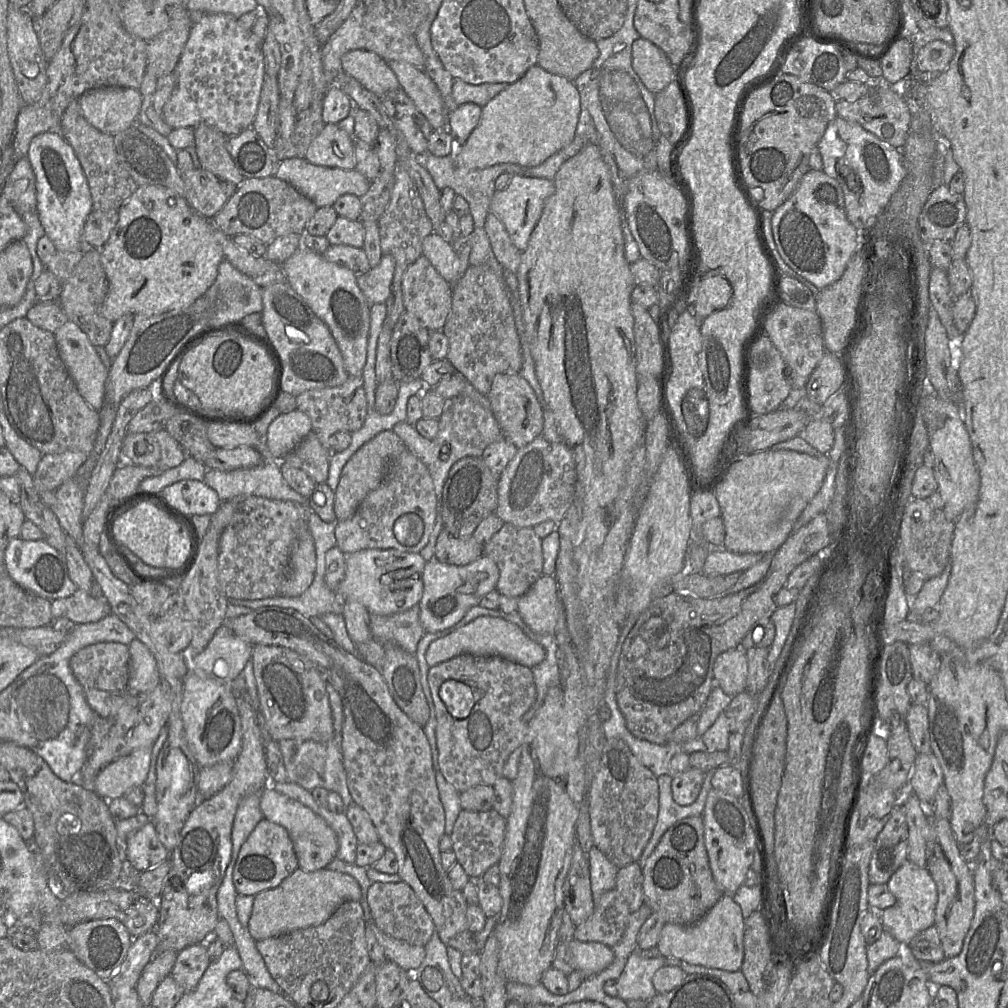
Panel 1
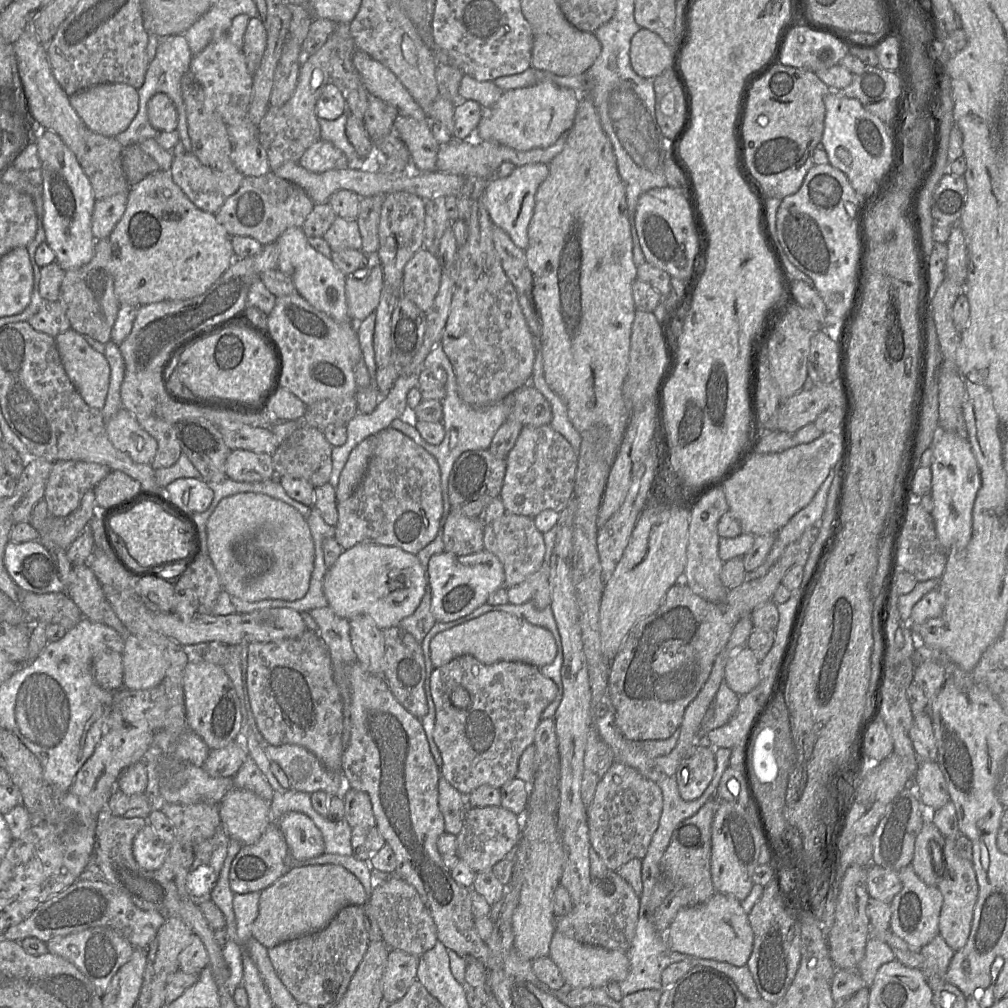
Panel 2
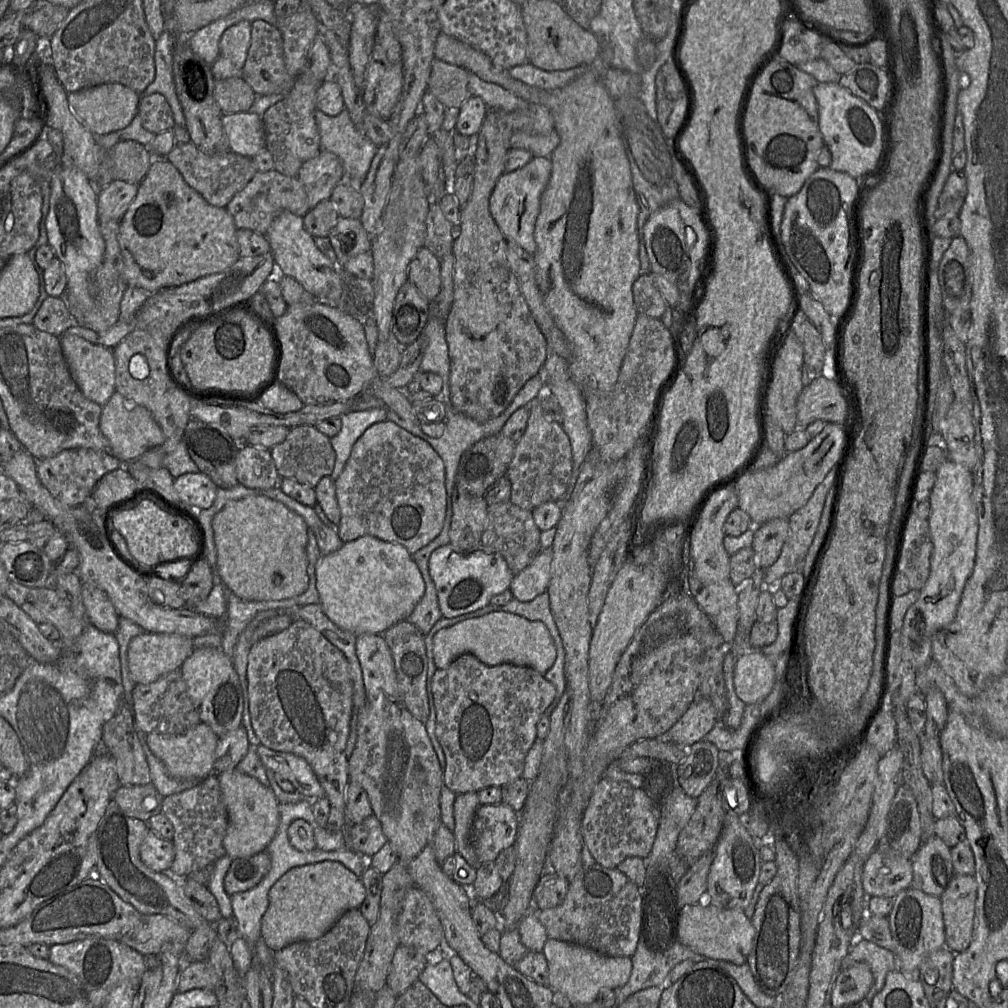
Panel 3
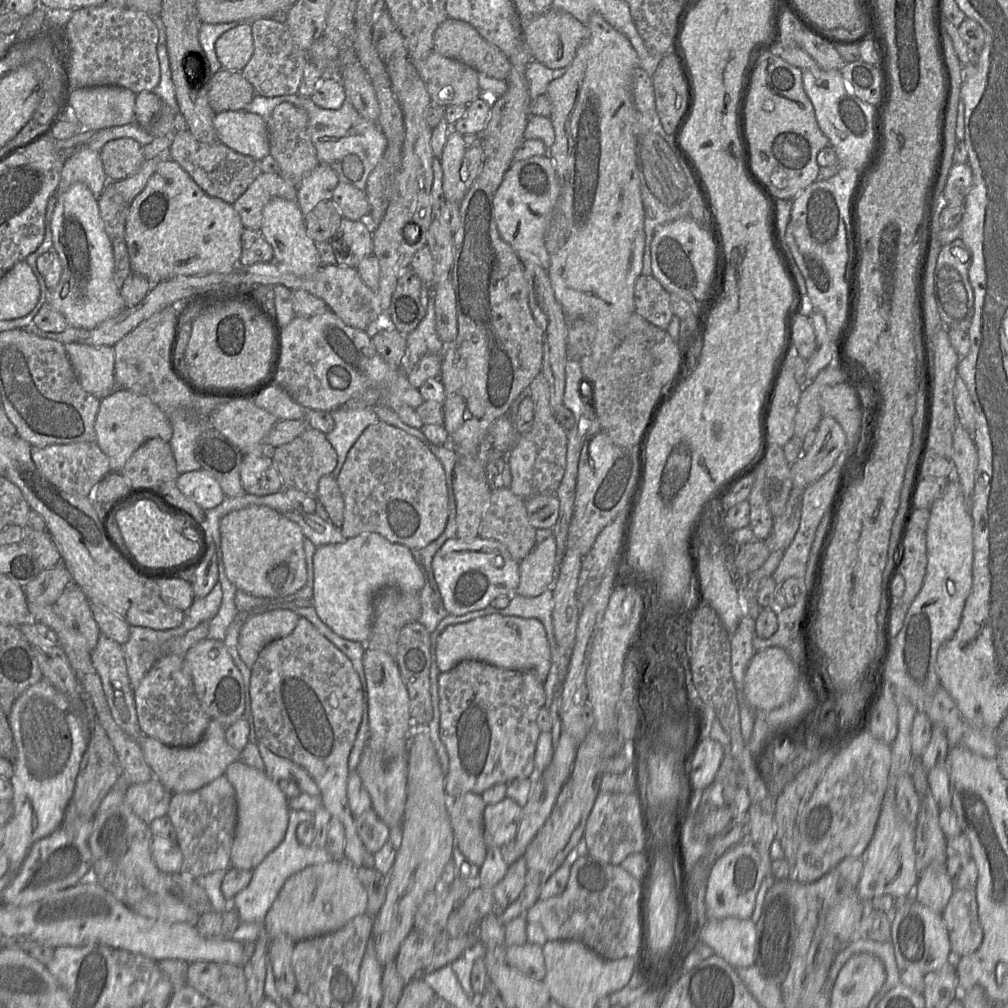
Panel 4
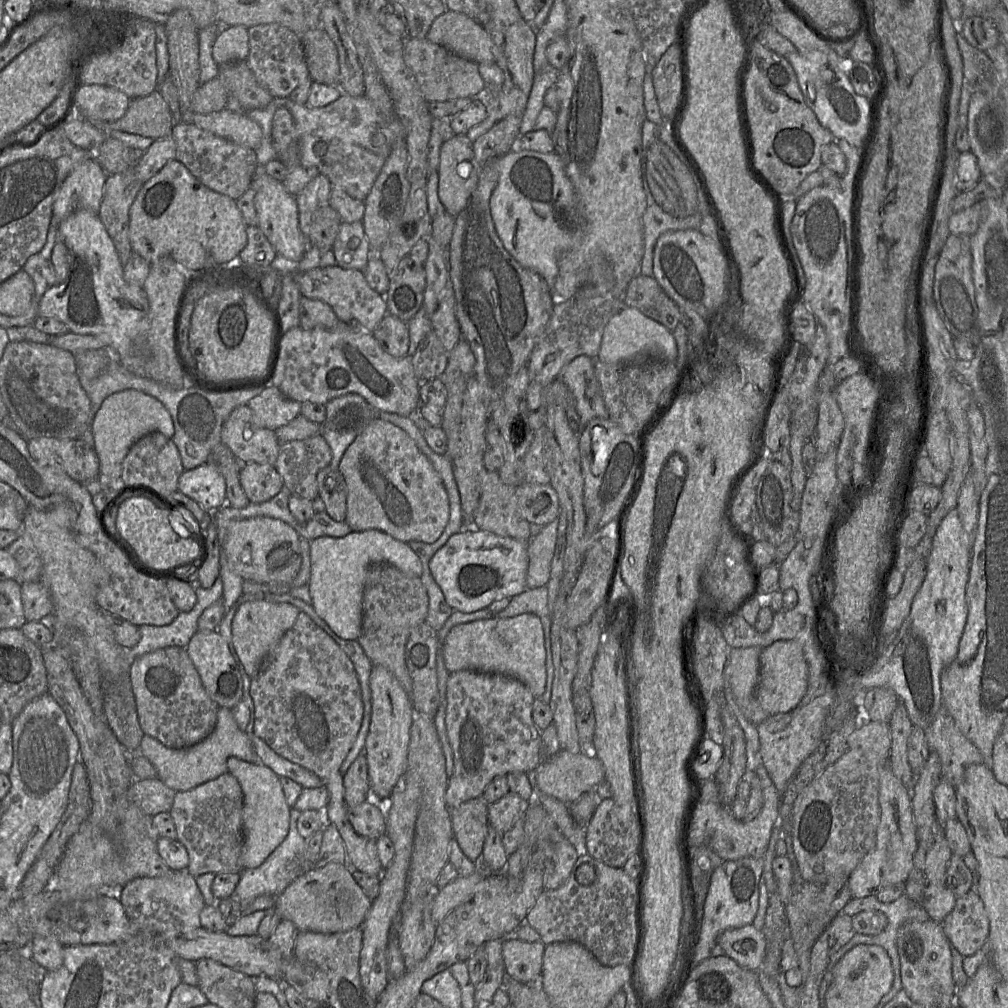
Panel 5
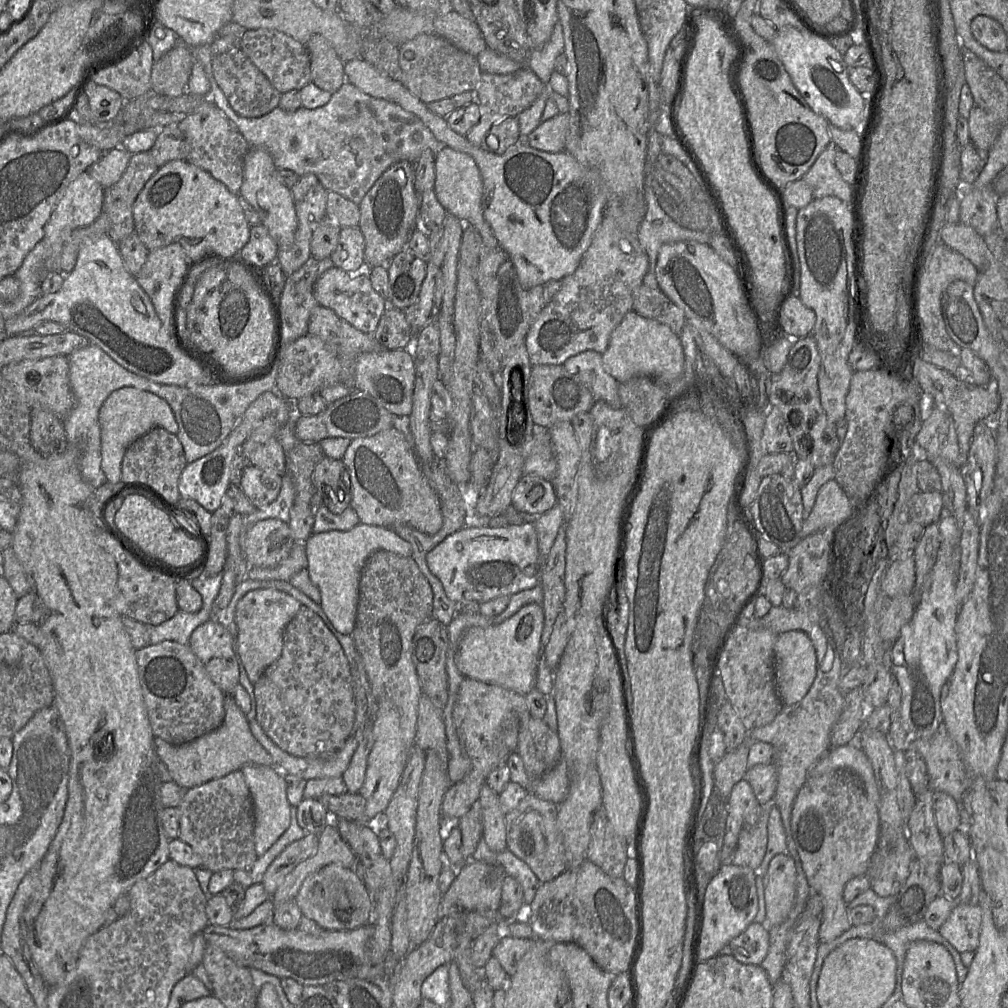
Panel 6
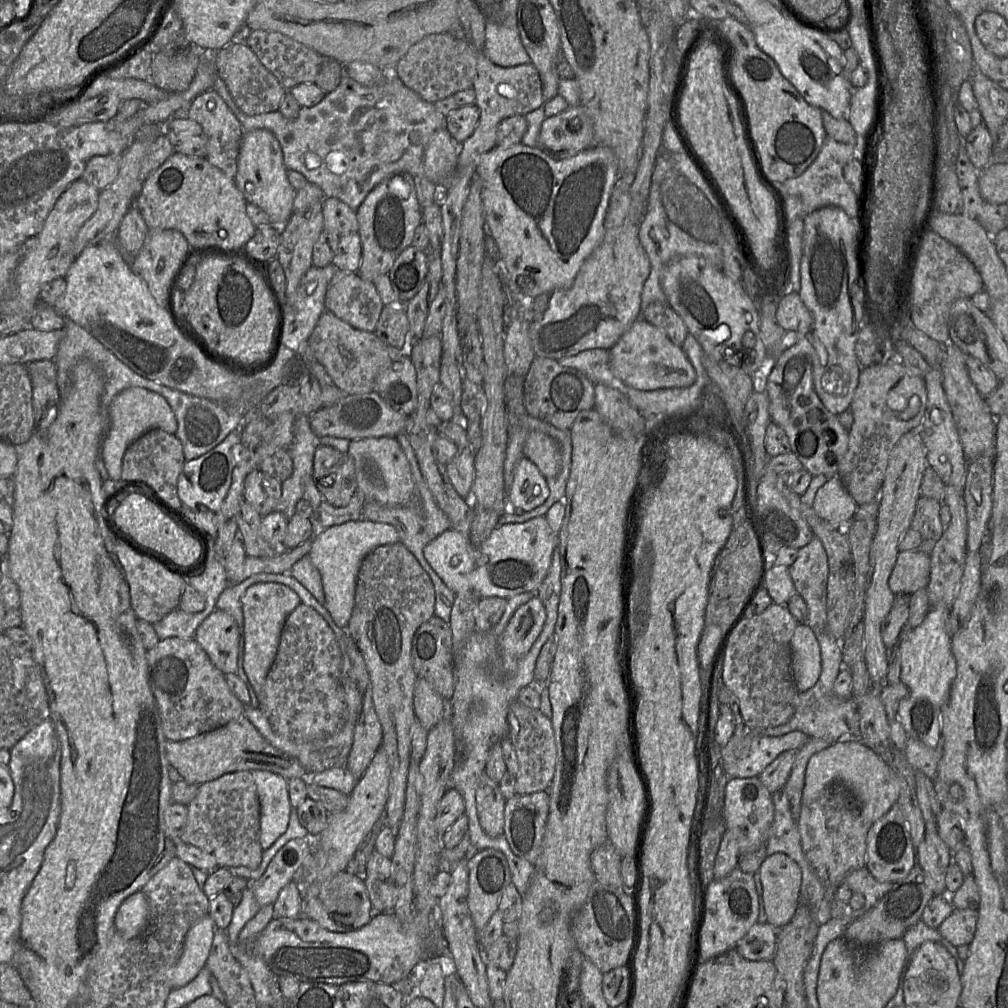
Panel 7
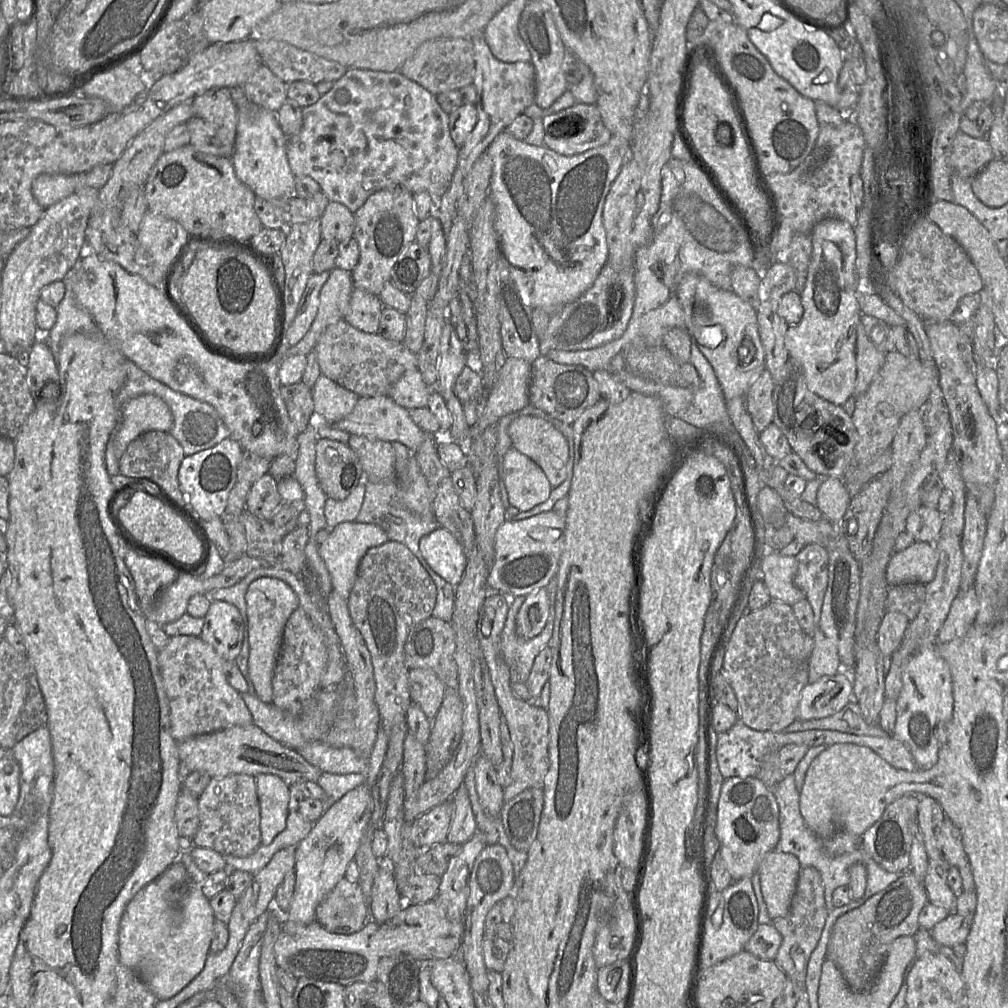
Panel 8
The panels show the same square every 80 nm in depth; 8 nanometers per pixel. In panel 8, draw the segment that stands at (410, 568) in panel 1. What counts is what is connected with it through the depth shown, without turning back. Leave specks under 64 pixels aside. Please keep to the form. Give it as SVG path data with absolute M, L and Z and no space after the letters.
M344 522L332 528L327 539L318 547L318 552L331 577L332 589L348 600L357 577L359 563L364 554L370 548L388 541L386 532L376 524Z

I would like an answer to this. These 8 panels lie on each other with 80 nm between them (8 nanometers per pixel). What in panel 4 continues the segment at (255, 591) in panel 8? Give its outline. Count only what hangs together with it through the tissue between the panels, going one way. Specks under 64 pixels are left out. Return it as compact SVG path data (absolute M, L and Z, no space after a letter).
M273 609L250 615L241 627L237 649L241 660L252 668L260 651L271 641L289 635L299 616L289 609Z

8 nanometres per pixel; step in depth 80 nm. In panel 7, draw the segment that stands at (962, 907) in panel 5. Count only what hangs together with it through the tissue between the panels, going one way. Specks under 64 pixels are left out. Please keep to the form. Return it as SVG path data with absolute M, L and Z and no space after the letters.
M953 909L937 930L955 948L969 946L975 935L977 920L978 910Z

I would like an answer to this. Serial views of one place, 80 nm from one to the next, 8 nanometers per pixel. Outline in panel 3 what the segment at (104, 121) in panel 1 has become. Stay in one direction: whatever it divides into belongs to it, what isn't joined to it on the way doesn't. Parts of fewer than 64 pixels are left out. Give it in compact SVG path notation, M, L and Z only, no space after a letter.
M103 84L68 93L73 113L92 134L97 135L126 128L138 112L139 99L139 93L122 84Z

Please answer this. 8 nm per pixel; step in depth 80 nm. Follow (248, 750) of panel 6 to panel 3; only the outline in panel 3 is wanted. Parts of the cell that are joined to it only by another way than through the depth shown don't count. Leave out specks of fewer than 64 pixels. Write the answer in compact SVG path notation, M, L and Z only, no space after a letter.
M199 723L181 734L151 733L146 736L150 751L163 762L172 777L181 780L198 781L215 774L213 768L214 756L219 739L214 731L204 723Z

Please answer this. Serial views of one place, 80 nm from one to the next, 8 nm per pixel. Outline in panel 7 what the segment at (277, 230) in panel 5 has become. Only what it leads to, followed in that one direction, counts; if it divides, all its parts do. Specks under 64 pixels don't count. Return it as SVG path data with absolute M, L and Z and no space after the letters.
M244 131L234 182L246 202L255 204L269 215L272 225L282 227L292 216L296 190L287 178L281 145L271 131Z

